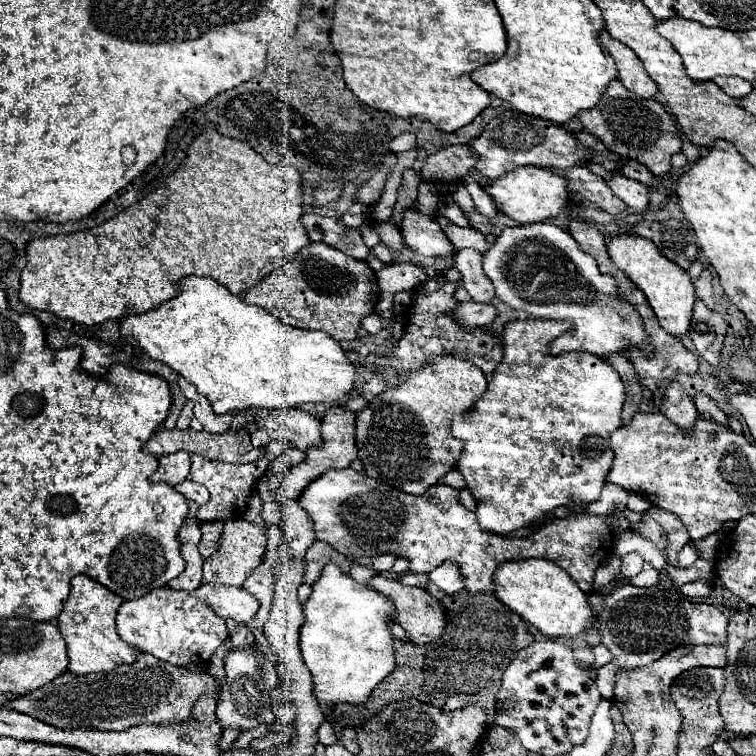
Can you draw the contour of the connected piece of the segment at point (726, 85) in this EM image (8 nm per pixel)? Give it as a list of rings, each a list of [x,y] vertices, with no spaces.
[[[717,77],[713,79],[713,83],[725,91],[729,97],[733,99],[741,99],[747,97],[753,91],[753,83],[745,83],[745,79],[733,79],[733,77]]]

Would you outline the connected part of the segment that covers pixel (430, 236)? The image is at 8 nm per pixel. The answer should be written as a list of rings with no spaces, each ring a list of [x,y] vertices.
[[[415,207],[405,209],[399,229],[401,229],[405,245],[411,247],[413,251],[417,251],[421,255],[429,255],[429,257],[451,255],[453,245],[445,237],[439,223],[435,219],[431,219],[429,215],[419,213],[419,209],[415,209]]]

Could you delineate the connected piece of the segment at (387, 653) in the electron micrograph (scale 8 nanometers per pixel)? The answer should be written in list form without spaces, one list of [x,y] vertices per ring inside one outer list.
[[[333,563],[313,585],[313,593],[303,605],[305,623],[301,627],[301,653],[313,675],[313,693],[325,707],[339,703],[361,705],[369,693],[393,671],[393,635],[389,631],[389,615],[393,603],[377,591],[369,591],[351,575],[341,573]]]

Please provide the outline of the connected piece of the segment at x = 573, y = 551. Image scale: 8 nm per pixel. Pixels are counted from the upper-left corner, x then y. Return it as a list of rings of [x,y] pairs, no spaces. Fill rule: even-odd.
[[[351,467],[329,469],[321,479],[309,483],[301,493],[299,505],[311,515],[317,539],[331,545],[335,551],[353,557],[393,553],[409,559],[409,569],[415,573],[431,573],[445,559],[457,559],[465,589],[469,591],[493,593],[493,571],[505,561],[543,557],[557,561],[557,565],[563,567],[585,593],[589,593],[595,569],[605,561],[613,547],[609,515],[585,513],[585,505],[571,503],[567,507],[567,517],[551,519],[525,537],[505,539],[481,529],[475,513],[461,505],[459,491],[449,485],[437,483],[425,495],[415,497]]]

